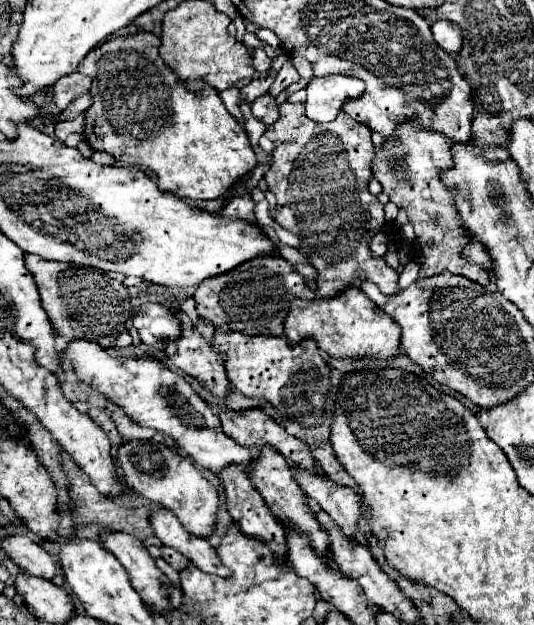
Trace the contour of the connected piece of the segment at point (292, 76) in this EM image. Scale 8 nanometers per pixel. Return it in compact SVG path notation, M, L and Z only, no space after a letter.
M287 60L287 62L281 66L281 70L277 72L277 76L275 76L275 80L273 80L271 88L269 88L269 94L271 94L271 92L277 92L277 96L279 96L291 82L297 82L297 80L299 80L299 74L297 74L295 66L291 64L291 60Z

